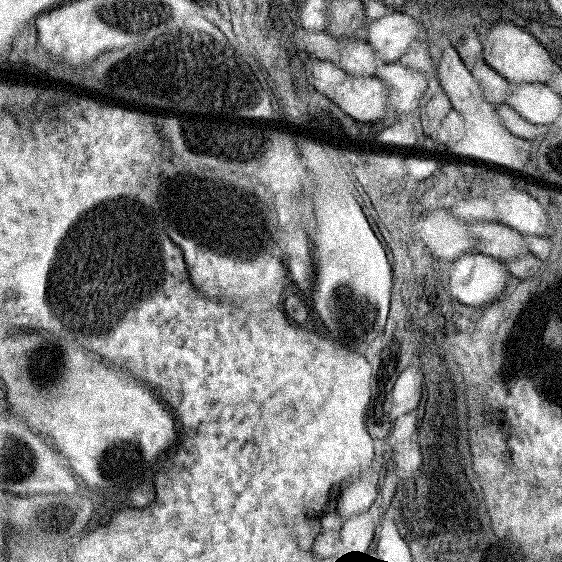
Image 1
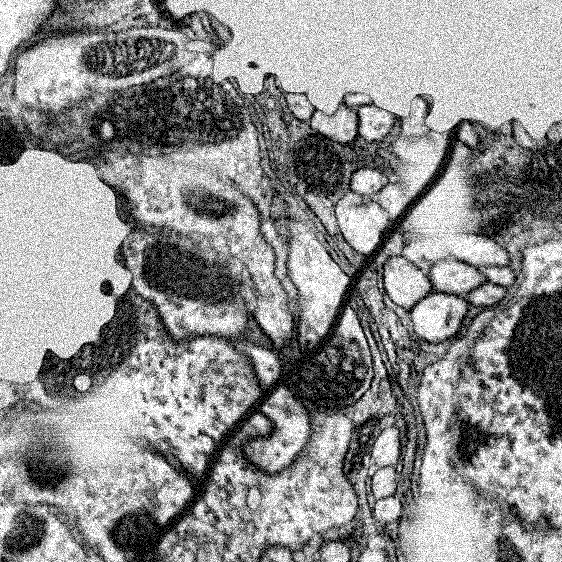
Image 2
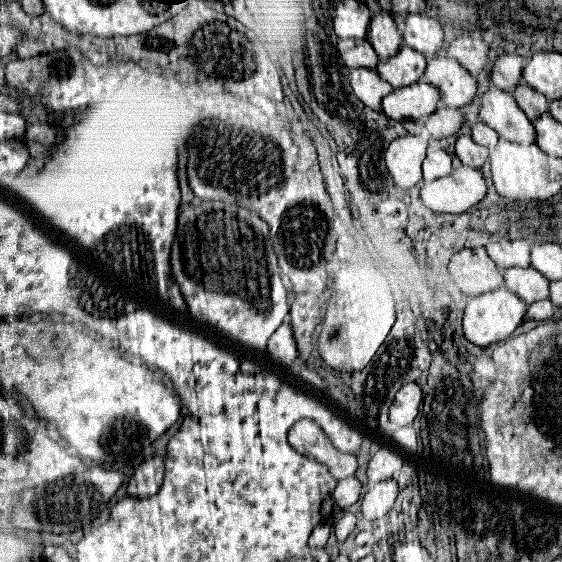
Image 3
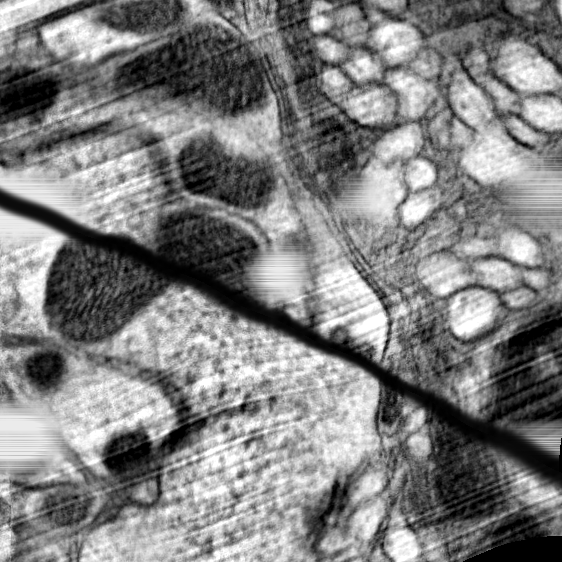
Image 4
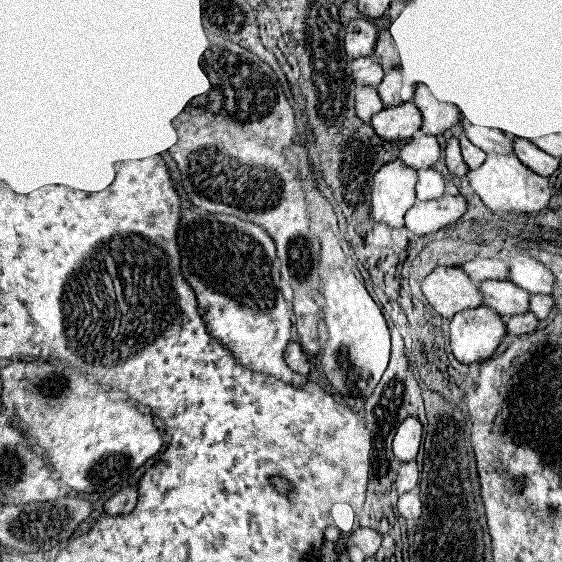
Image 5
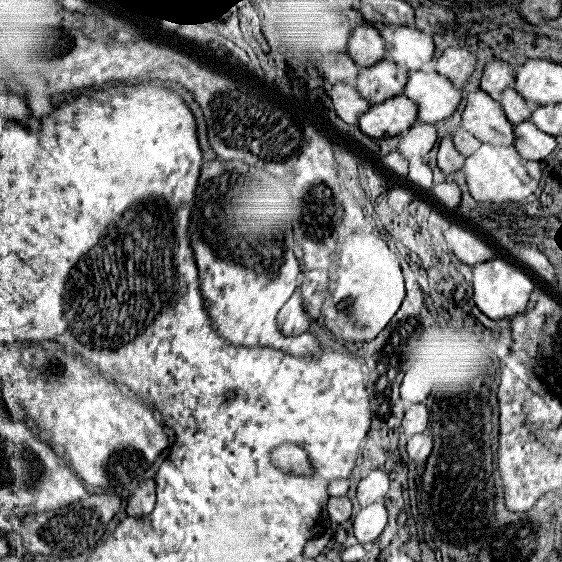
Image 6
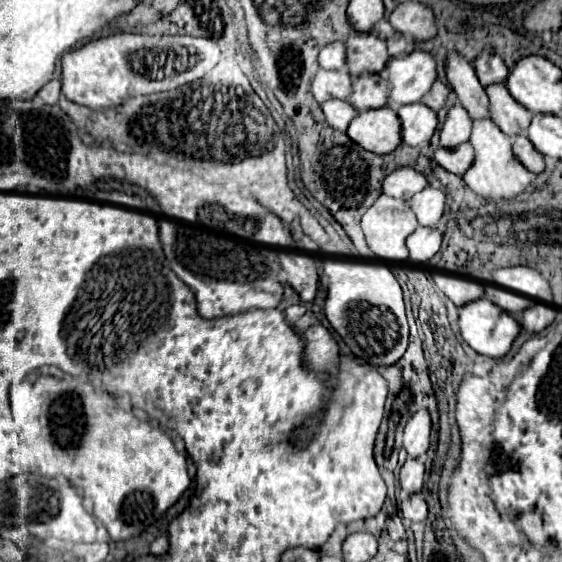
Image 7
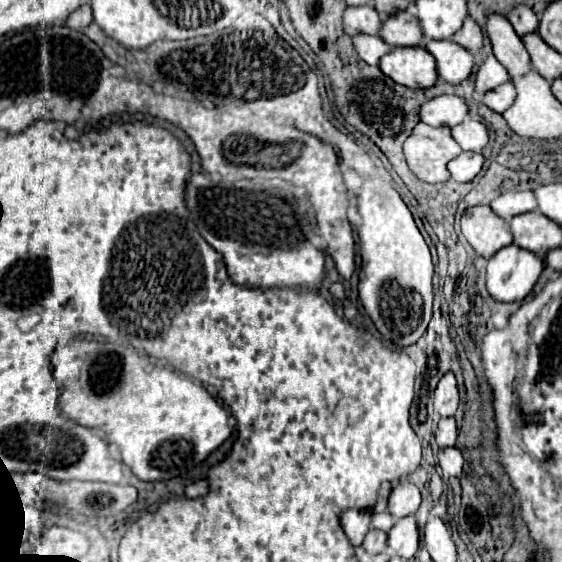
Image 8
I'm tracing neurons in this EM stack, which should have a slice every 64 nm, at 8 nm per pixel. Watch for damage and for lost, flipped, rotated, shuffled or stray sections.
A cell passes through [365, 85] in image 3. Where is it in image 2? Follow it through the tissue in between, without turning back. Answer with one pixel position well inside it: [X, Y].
[301, 106]

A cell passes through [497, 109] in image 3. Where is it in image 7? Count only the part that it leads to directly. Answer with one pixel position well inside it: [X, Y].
[472, 96]

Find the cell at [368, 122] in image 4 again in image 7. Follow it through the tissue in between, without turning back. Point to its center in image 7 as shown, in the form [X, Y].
[377, 128]

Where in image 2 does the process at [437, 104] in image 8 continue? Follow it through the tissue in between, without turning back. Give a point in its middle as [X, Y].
[366, 182]

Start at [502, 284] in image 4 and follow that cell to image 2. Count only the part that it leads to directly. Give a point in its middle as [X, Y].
[449, 276]

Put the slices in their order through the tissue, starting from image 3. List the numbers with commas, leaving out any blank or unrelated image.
3, 6, 5, 4, 1, 8, 7, 2

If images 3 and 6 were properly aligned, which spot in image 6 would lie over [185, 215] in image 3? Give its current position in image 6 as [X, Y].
[209, 177]

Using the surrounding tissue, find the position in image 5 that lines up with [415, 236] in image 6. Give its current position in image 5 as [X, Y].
[399, 286]

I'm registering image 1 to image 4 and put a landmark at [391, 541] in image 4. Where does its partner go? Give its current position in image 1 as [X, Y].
[385, 550]

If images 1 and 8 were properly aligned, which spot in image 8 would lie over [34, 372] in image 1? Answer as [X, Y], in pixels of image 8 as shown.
[91, 373]

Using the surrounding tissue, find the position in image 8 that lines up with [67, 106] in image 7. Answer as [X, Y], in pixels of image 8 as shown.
[96, 40]

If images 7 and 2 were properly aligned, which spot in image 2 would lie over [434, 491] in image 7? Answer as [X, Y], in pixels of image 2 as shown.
[412, 485]

